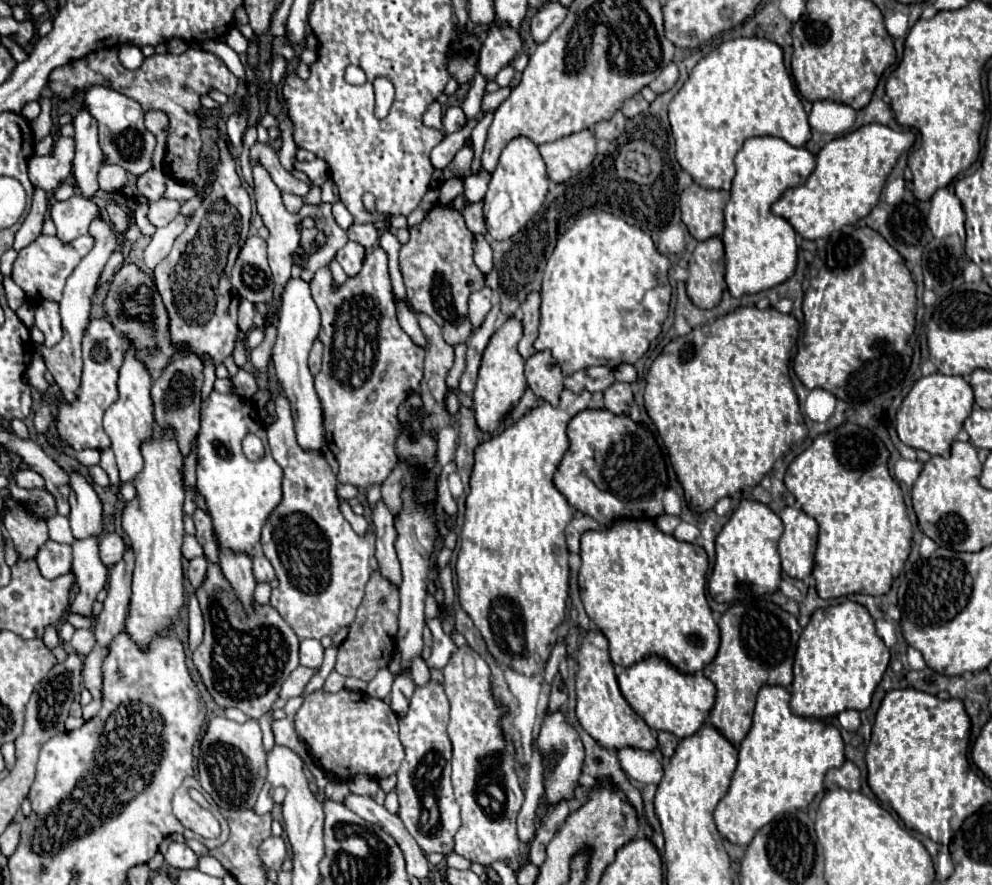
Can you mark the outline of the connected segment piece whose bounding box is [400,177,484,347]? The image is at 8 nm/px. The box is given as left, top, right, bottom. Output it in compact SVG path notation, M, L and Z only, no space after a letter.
M460 177L444 181L440 187L438 203L430 209L422 223L410 229L410 241L400 249L400 271L408 289L410 305L430 315L444 331L448 345L466 343L472 335L472 323L468 319L468 297L472 291L484 287L484 273L472 259L474 235L464 225L460 211L452 209L454 197L464 193L464 181Z

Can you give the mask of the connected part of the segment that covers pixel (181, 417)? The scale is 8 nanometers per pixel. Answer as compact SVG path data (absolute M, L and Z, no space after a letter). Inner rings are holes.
M178 355L164 373L152 383L152 401L154 401L154 419L158 425L158 431L164 433L166 429L172 429L174 439L180 447L182 457L188 457L192 451L192 441L200 429L200 389L202 389L202 361L198 355Z

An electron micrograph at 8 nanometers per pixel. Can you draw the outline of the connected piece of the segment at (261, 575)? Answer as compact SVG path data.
M262 553L254 555L254 577L256 577L256 581L272 581L274 579L274 569Z

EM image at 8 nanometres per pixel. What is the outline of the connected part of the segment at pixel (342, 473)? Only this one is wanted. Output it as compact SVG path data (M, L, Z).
M376 247L366 255L360 273L346 279L346 283L340 285L338 293L332 291L330 279L326 279L326 267L316 271L310 283L310 291L322 317L318 341L322 341L324 345L324 357L322 369L314 377L314 385L324 409L326 443L338 461L338 481L368 489L374 483L382 483L398 463L394 453L394 443L398 435L398 405L408 397L410 391L418 389L422 381L422 363L426 351L414 345L396 321L394 295L388 277L388 257L382 247Z

